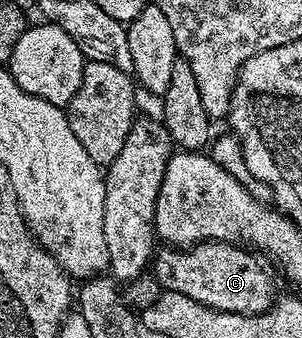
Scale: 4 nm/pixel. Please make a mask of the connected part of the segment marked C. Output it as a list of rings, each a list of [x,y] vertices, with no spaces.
[[[208,240],[205,244],[193,244],[187,250],[173,250],[168,246],[161,249],[155,253],[150,271],[163,291],[189,296],[202,306],[219,312],[244,316],[256,316],[272,307],[272,280],[264,273],[263,266],[247,252],[247,247],[226,244],[223,240]]]

